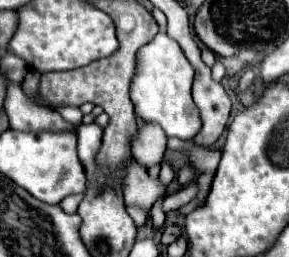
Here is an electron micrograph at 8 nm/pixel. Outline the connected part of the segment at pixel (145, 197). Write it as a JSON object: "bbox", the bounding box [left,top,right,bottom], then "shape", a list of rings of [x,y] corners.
{"bbox":[122,160,164,214],"shape":[[[136,160],[126,163],[125,172],[126,179],[122,179],[122,191],[126,204],[140,206],[146,210],[146,214],[150,214],[150,208],[156,198],[164,194],[164,186],[160,184],[160,180],[152,180]]]}

